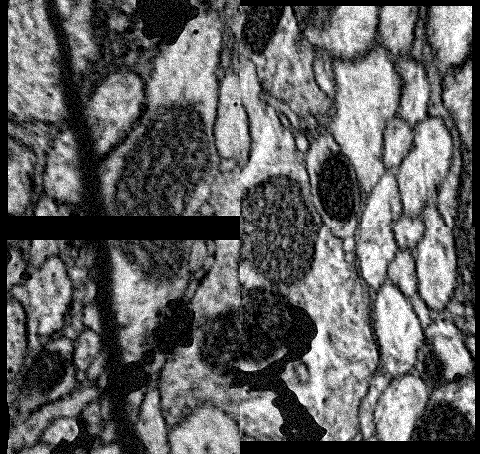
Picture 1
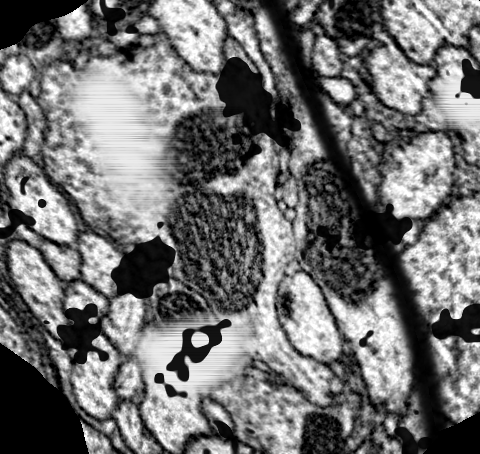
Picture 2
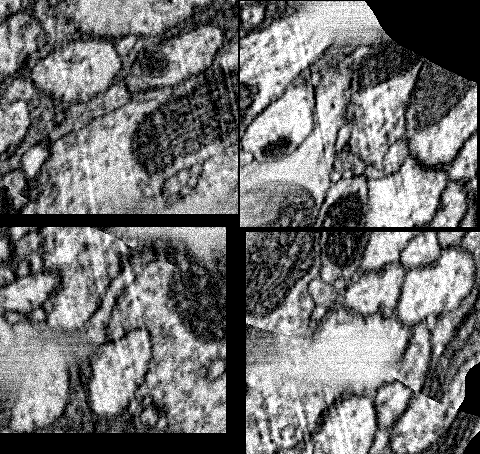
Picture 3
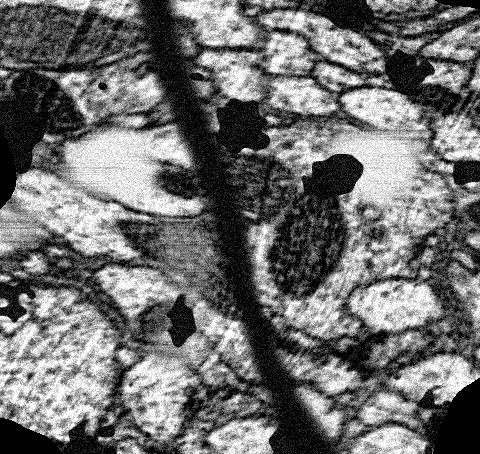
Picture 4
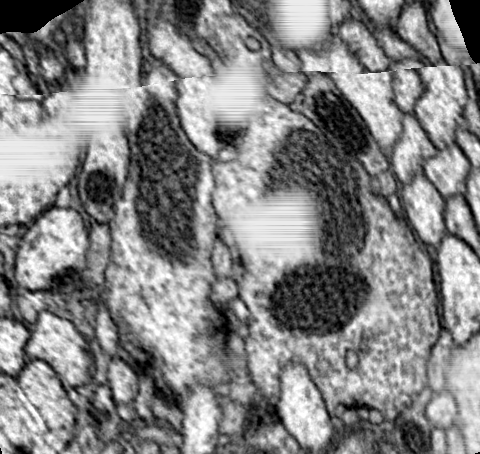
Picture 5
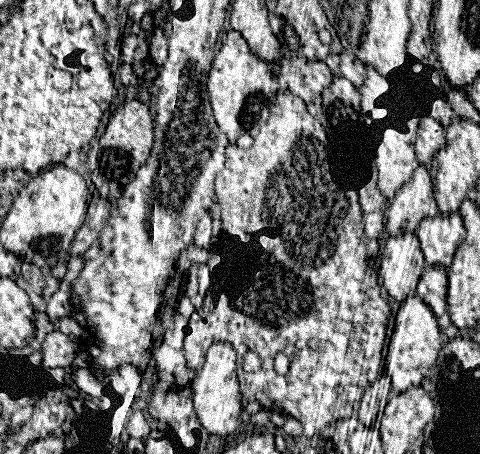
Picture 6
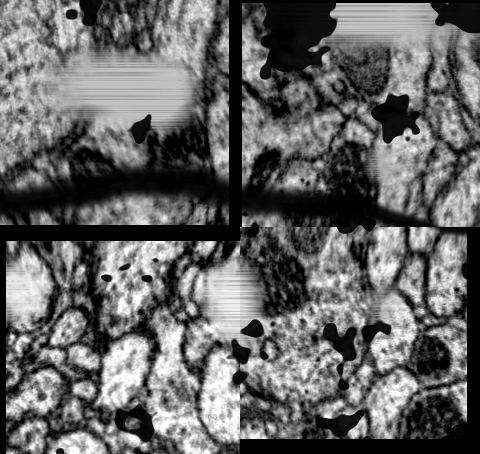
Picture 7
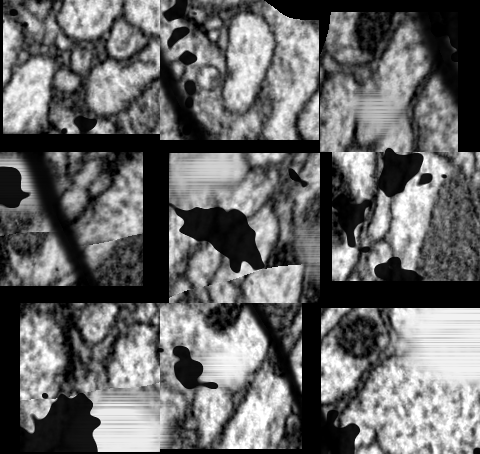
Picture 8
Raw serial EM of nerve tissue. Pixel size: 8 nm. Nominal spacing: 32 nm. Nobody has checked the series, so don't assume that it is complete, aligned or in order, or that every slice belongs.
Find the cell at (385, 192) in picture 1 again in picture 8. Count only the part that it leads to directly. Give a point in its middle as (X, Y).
(237, 202)

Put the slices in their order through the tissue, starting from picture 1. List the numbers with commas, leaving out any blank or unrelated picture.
1, 2, 3, 4, 5, 6, 7, 8

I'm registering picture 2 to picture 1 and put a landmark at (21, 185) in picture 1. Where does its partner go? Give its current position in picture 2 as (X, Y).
(468, 130)

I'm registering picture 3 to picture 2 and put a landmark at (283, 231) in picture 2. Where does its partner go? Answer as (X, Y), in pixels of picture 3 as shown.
(215, 167)

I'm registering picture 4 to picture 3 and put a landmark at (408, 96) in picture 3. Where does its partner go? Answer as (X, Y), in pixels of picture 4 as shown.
(88, 67)

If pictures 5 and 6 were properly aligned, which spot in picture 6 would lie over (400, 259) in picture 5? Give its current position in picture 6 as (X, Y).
(355, 294)

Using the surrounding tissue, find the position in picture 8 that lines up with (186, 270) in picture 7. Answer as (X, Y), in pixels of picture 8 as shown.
(91, 179)

